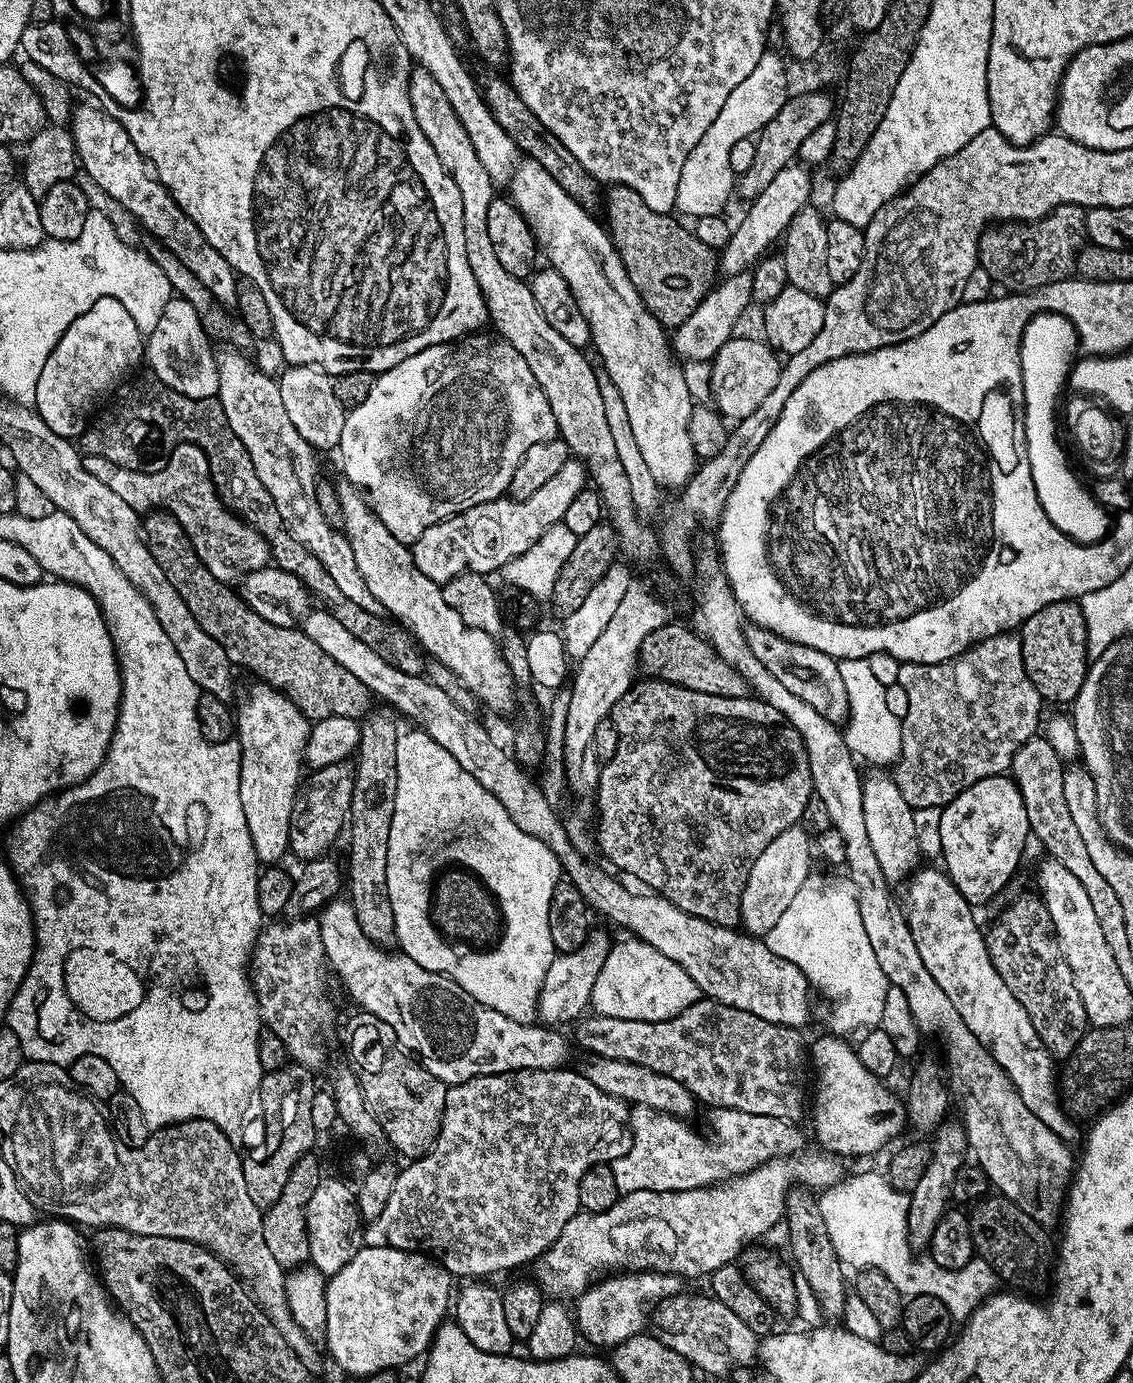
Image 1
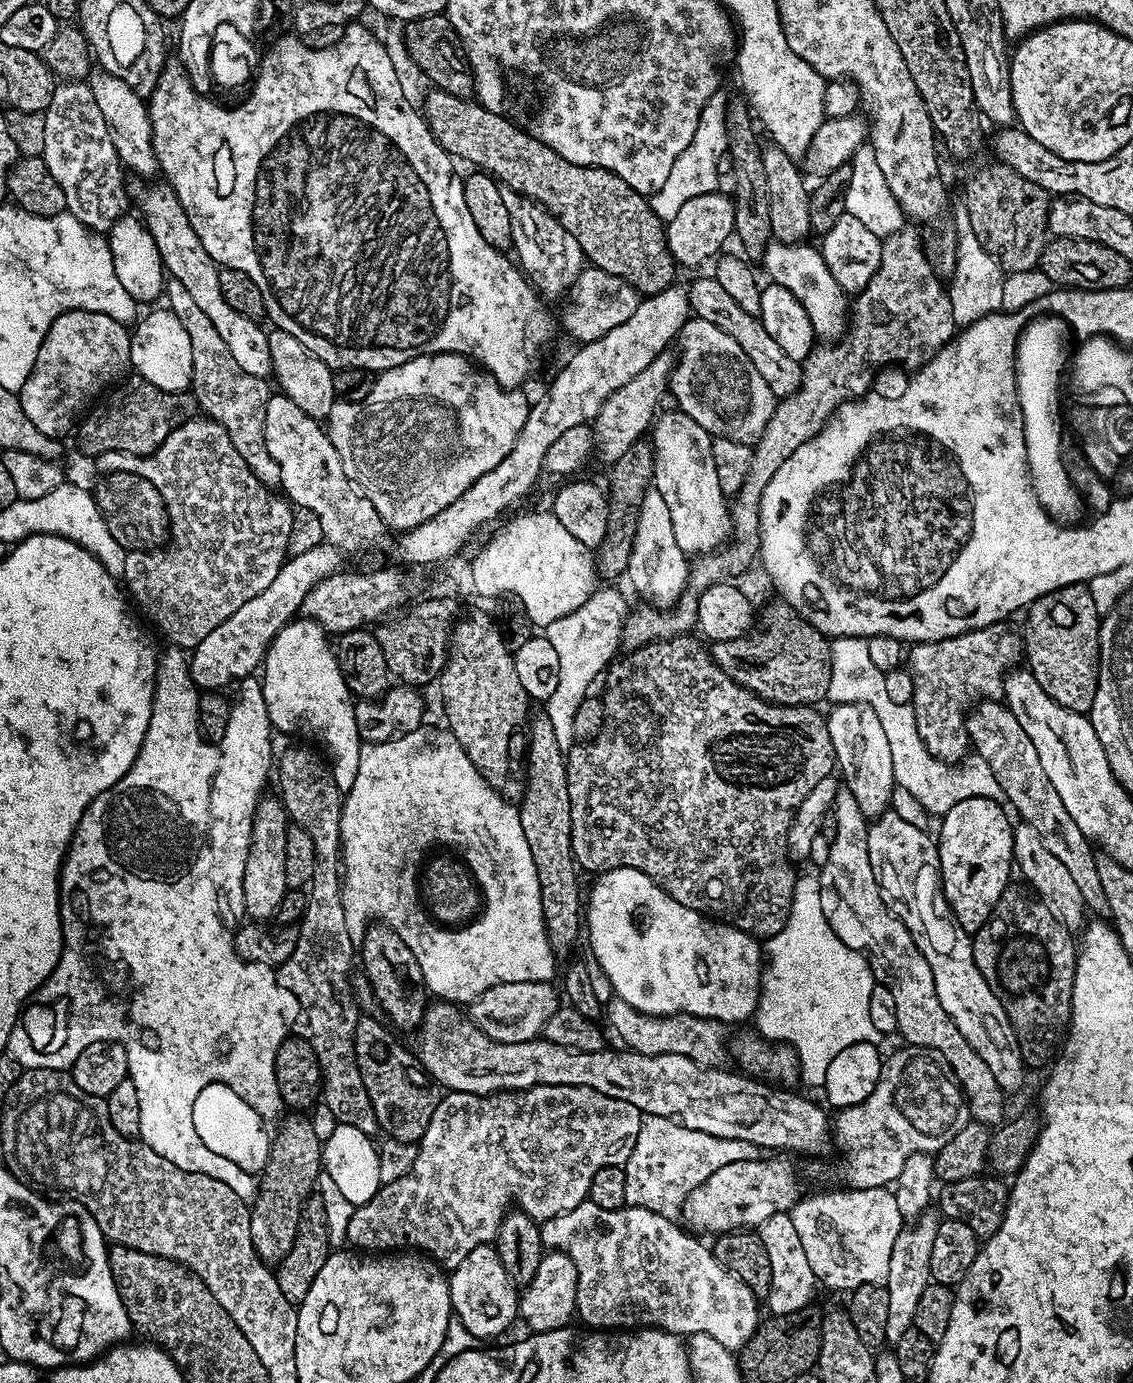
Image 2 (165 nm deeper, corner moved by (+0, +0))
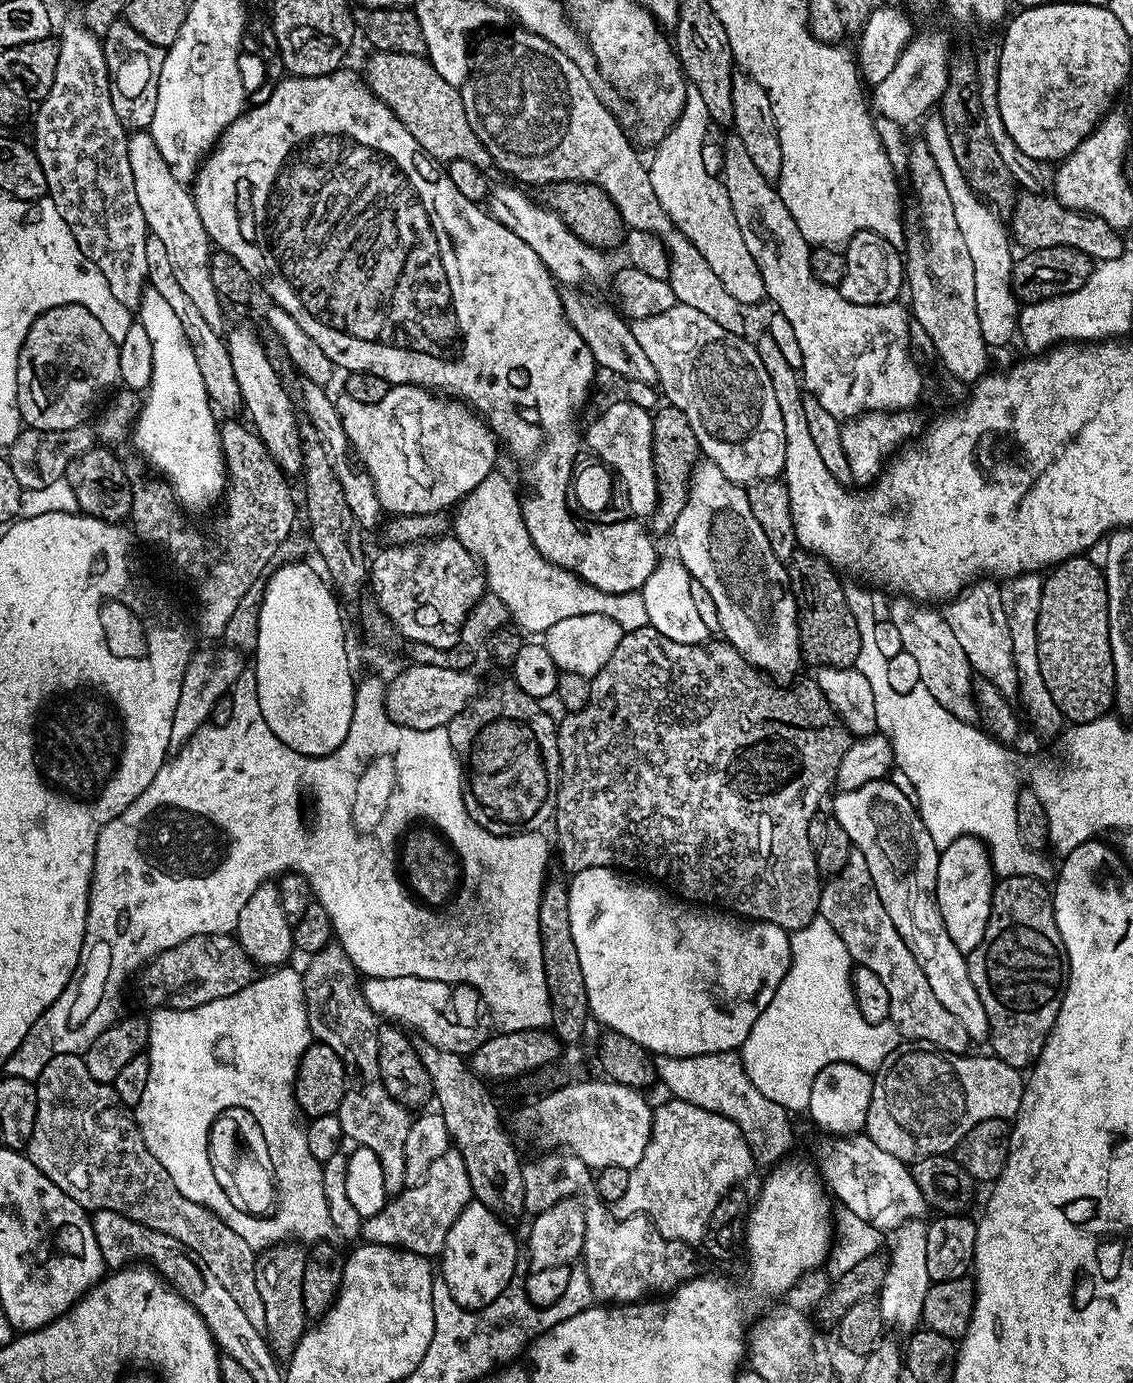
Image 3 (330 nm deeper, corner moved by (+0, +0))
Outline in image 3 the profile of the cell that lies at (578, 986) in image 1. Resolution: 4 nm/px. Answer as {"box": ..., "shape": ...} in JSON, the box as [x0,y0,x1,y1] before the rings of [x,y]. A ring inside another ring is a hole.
{"box":[363,976,490,1058],"shape":[[[369,976],[363,981],[364,997],[377,1017],[411,1030],[426,1042],[437,1044],[442,1050],[468,1058],[487,1040],[490,1030],[482,1026],[484,1008],[479,992],[467,986],[453,987],[423,976],[402,978],[378,978]]]}

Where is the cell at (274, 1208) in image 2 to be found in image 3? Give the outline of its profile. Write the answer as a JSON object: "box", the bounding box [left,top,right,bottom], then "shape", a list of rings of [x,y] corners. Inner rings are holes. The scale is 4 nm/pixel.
{"box":[256,1242,310,1358],"shape":[[[285,1242],[263,1249],[256,1257],[256,1285],[258,1294],[262,1294],[262,1306],[266,1306],[266,1326],[263,1331],[273,1353],[280,1358],[291,1356],[304,1337],[310,1320],[304,1312],[302,1302],[302,1278],[306,1259],[306,1252],[303,1250],[305,1251],[299,1243]]]}

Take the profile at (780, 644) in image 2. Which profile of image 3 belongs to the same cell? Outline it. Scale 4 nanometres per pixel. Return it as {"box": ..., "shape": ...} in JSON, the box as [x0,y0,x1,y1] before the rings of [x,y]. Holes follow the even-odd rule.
{"box":[786,550,860,668],"shape":[[[796,550],[786,564],[788,587],[796,598],[800,624],[800,651],[812,666],[851,668],[858,658],[860,635],[852,605],[844,600],[844,584],[827,560],[812,552]],[[833,572],[833,573],[832,573]]]}

